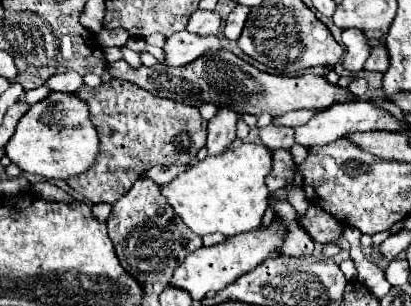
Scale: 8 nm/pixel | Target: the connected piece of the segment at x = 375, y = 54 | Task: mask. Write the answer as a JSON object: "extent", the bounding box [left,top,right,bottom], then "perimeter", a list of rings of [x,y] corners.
{"extent":[363,46,389,74],"perimeter":[[[375,46],[369,52],[369,60],[365,62],[363,68],[369,70],[369,72],[381,72],[381,74],[385,74],[385,70],[389,68],[389,58],[387,58],[385,46]]]}

